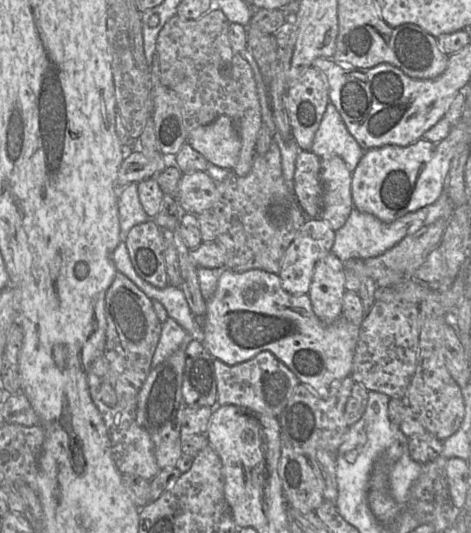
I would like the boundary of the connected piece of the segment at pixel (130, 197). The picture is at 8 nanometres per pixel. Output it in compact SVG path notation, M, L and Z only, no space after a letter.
M131 183L118 194L120 240L125 242L130 229L150 217L144 211L138 196L137 183Z

